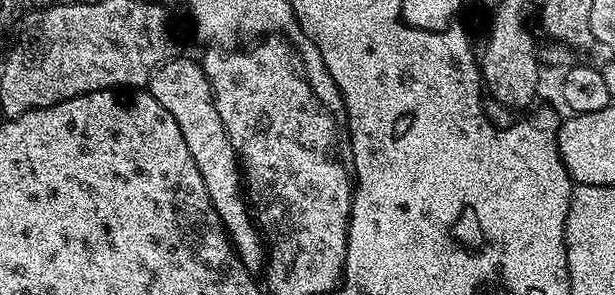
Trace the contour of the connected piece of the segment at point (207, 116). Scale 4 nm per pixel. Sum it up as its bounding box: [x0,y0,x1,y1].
[148,55,267,274]

